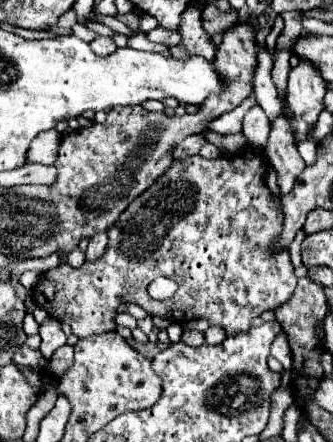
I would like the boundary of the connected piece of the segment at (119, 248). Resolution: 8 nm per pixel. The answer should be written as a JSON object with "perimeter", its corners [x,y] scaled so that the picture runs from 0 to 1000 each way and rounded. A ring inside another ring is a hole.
{"perimeter":[[[745,330],[742,339],[700,348],[700,362],[658,357],[622,362],[598,348],[526,362],[514,380],[453,421],[429,443],[399,452],[357,498],[327,516],[321,570],[285,588],[255,593],[243,606],[183,597],[123,620],[105,647],[111,683],[135,697],[153,692],[189,706],[183,729],[201,729],[231,765],[291,760],[345,747],[351,679],[417,688],[447,715],[483,715],[514,729],[622,724],[628,738],[658,738],[682,760],[754,747],[760,719],[778,719],[802,701],[826,701],[862,674],[880,670],[892,624],[868,584],[868,561],[820,566],[826,543],[850,525],[850,489],[814,452],[814,434],[796,421],[796,353],[784,339]],[[502,624],[538,643],[538,656],[514,679],[459,679],[441,665],[441,647],[471,629]]]}

